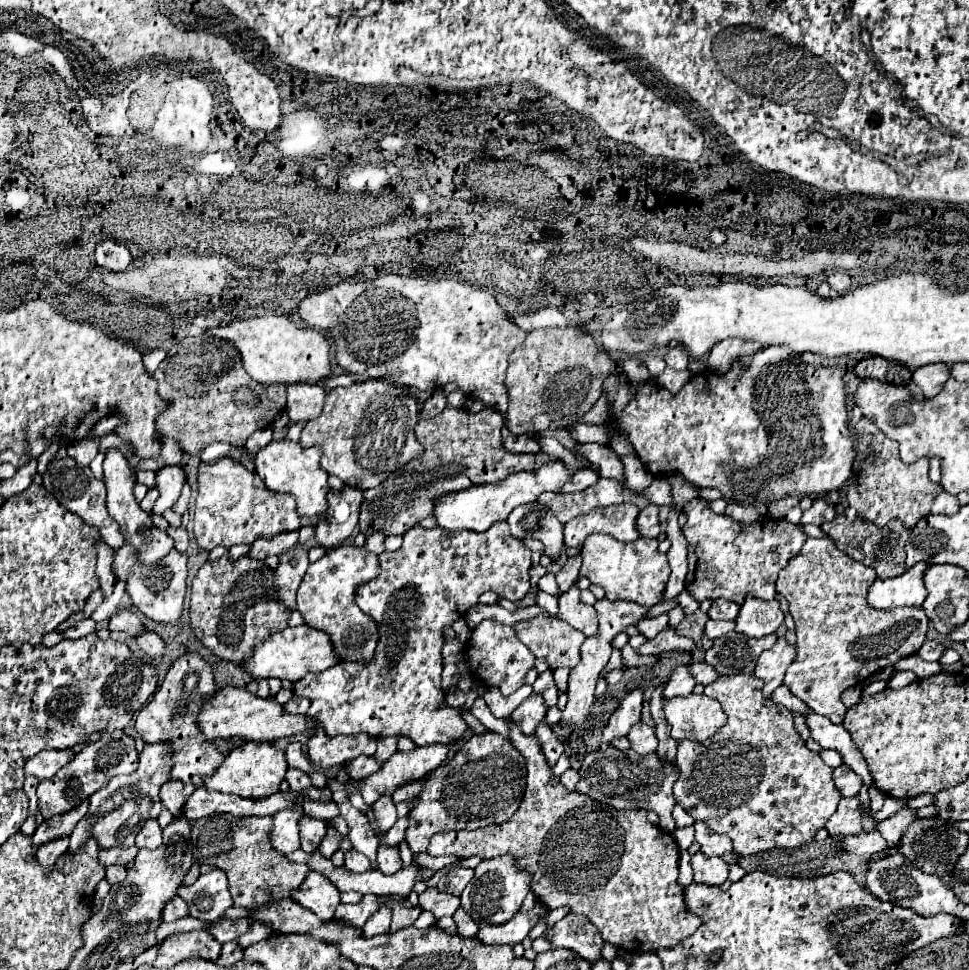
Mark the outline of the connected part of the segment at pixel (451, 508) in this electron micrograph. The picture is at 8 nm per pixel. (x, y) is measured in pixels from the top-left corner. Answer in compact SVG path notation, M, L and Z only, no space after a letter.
M555 460L555 462L547 462L537 470L531 472L515 472L511 476L507 476L503 482L497 484L483 484L483 486L471 486L467 490L461 492L451 492L451 494L443 494L437 500L435 506L435 518L437 524L445 530L475 530L475 532L483 532L487 530L493 522L497 520L505 520L507 514L511 514L511 510L515 506L521 504L529 504L535 502L539 494L543 492L561 492L563 484L571 478L571 474L575 474L575 468L569 468L563 460Z

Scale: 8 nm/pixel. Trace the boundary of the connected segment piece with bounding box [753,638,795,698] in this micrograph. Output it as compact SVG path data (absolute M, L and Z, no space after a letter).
M779 638L771 650L765 650L753 670L757 678L765 682L763 686L763 696L769 698L777 686L783 684L783 676L787 666L795 658L795 646L787 644L785 638Z

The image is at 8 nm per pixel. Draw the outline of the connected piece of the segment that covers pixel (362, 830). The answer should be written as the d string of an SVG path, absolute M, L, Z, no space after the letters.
M329 778L329 786L333 790L333 800L339 804L341 808L341 816L347 820L349 826L349 840L353 844L353 848L361 854L365 854L371 862L371 870L375 870L375 854L379 848L379 838L377 834L371 830L371 824L367 820L367 816L363 816L357 808L353 808L343 792L343 784L339 784L335 778Z

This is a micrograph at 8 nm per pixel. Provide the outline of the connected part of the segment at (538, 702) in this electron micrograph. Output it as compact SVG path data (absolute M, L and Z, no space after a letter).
M531 694L525 702L521 702L513 714L509 716L511 724L519 726L523 734L533 734L535 726L545 718L545 712L547 712L547 706L543 704L543 698L539 694Z

